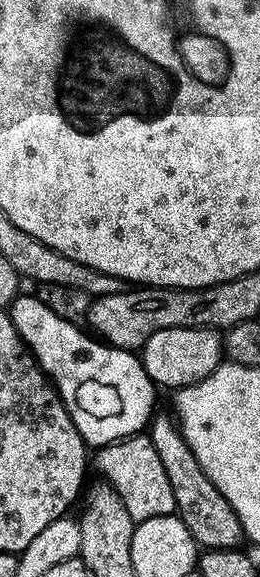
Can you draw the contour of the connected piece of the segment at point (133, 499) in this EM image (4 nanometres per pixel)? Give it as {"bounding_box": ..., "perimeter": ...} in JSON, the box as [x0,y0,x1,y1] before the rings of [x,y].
{"bounding_box":[97,435,176,522],"perimeter":[[[135,435],[113,445],[104,445],[97,450],[98,465],[106,472],[106,477],[114,492],[120,495],[128,515],[134,522],[146,521],[149,517],[169,517],[176,510],[176,495],[172,493],[172,483],[168,481],[168,471],[156,455],[149,436]]]}

